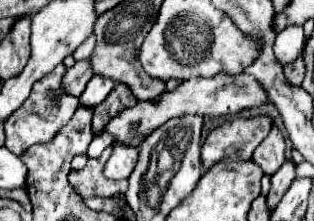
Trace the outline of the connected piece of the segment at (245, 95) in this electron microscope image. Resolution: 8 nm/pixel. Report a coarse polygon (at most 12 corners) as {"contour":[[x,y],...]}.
{"contour":[[246,73],[194,77],[138,101],[106,131],[124,143],[172,117],[236,115],[270,103]]}

